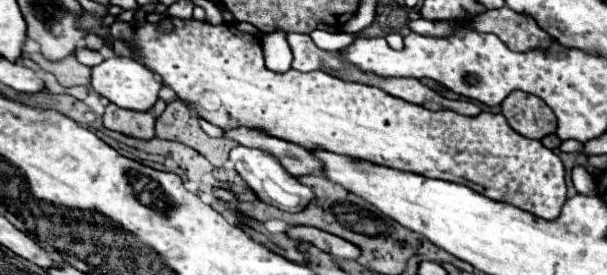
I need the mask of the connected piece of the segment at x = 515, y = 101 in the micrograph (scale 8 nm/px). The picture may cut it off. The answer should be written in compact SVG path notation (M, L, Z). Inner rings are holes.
M522 91L510 93L510 97L502 103L502 115L514 131L530 139L542 139L556 131L556 117L552 109L540 101L540 97Z

